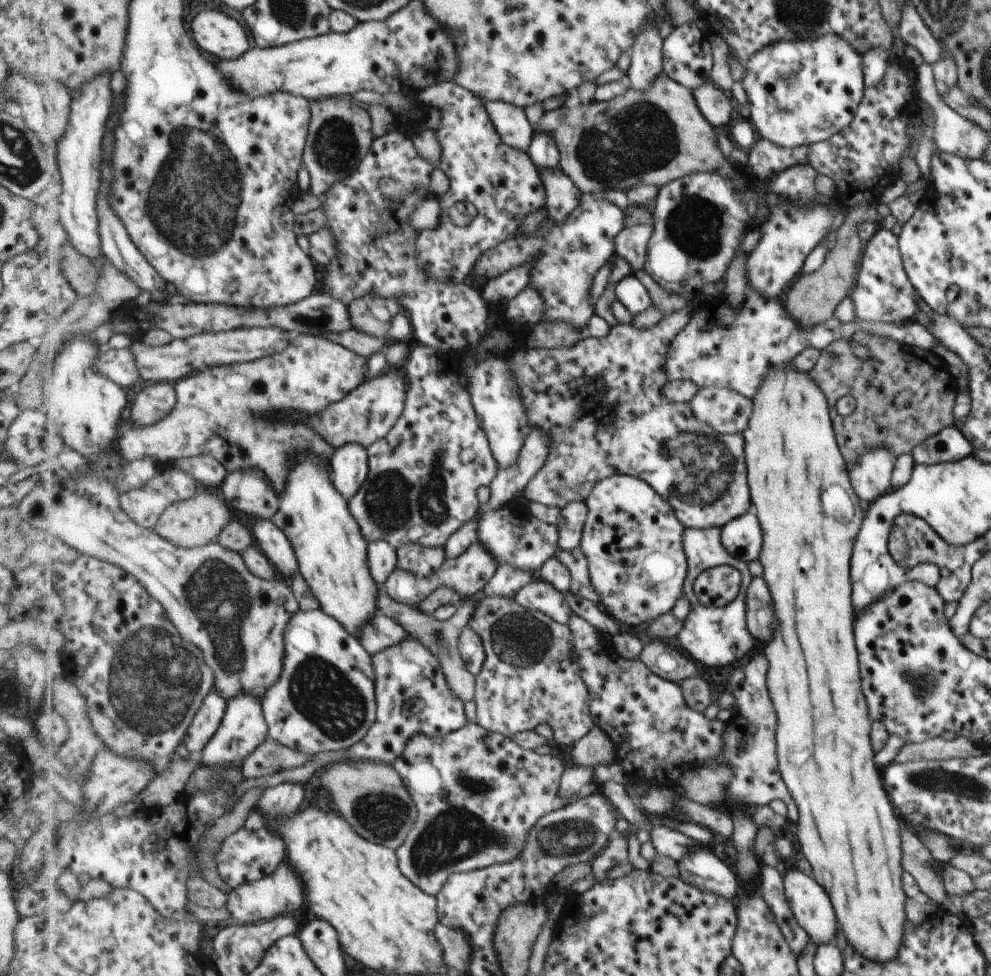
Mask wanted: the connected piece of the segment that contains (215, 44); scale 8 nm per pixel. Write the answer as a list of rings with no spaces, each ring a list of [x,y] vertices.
[[[206,7],[191,22],[198,46],[219,59],[238,59],[251,49],[247,30],[221,9]]]

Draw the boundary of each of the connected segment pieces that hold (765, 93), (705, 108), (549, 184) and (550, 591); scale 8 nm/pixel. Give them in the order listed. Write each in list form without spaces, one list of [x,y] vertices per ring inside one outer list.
[[[836,34],[769,43],[743,66],[748,121],[757,137],[780,147],[808,145],[839,133],[851,122],[865,87],[863,56]]]
[[[707,82],[693,92],[700,106],[700,112],[709,119],[710,125],[719,128],[719,126],[725,126],[729,122],[732,107],[731,96],[727,96],[711,82]]]
[[[561,168],[543,169],[541,178],[548,192],[546,214],[549,214],[552,221],[563,225],[566,218],[581,204],[583,192]]]
[[[541,580],[521,587],[514,596],[521,606],[540,610],[557,622],[569,625],[574,614],[565,594],[551,583]]]

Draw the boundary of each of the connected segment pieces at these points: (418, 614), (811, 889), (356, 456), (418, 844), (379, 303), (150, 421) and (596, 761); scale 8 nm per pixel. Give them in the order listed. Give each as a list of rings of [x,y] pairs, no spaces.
[[[378,584],[378,587],[380,588],[380,598],[378,599],[379,613],[381,615],[390,616],[397,622],[400,622],[405,627],[405,630],[408,630],[411,637],[420,640],[425,646],[428,646],[429,650],[432,650],[433,654],[440,659],[444,667],[444,673],[448,678],[449,686],[452,687],[452,691],[463,702],[473,701],[476,697],[476,676],[467,668],[465,659],[462,657],[460,651],[460,638],[464,628],[469,626],[481,601],[487,597],[486,592],[479,591],[477,594],[464,599],[458,607],[457,614],[455,614],[453,618],[440,621],[434,613],[427,614],[427,612],[419,611],[418,608],[396,601],[386,591],[384,586]]]
[[[797,869],[782,875],[785,900],[797,924],[815,946],[833,944],[839,926],[823,888]]]
[[[349,443],[337,449],[330,462],[333,484],[349,500],[368,480],[370,471],[368,448],[361,443]]]
[[[469,723],[462,729],[457,730],[456,733],[448,734],[447,736],[432,737],[426,734],[418,734],[409,742],[406,752],[399,761],[395,761],[393,766],[397,772],[402,776],[407,790],[412,794],[413,800],[417,805],[419,814],[415,826],[409,832],[407,840],[400,846],[396,853],[399,856],[401,870],[403,874],[407,875],[421,890],[427,894],[437,897],[441,890],[444,889],[445,883],[449,877],[456,872],[466,873],[469,871],[476,871],[477,869],[484,869],[496,864],[508,863],[515,861],[521,853],[524,852],[528,845],[528,838],[536,824],[546,814],[553,812],[557,805],[557,800],[560,794],[560,784],[564,776],[566,766],[563,759],[557,756],[537,754],[533,749],[524,749],[517,744],[512,737],[487,730],[479,723]]]
[[[375,293],[357,297],[348,304],[353,328],[380,339],[387,339],[391,320],[402,310],[397,298],[388,299]]]
[[[170,382],[155,383],[144,389],[134,398],[131,418],[135,429],[145,429],[156,425],[168,417],[176,408],[178,394],[176,385]]]
[[[595,725],[573,746],[571,762],[573,766],[594,767],[605,765],[608,761],[617,761],[618,752],[608,732]]]

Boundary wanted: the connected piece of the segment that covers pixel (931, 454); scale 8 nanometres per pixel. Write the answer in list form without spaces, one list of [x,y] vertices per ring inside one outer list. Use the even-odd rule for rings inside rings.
[[[945,427],[927,441],[921,442],[910,454],[915,463],[932,465],[959,460],[971,455],[972,446],[955,427]]]

